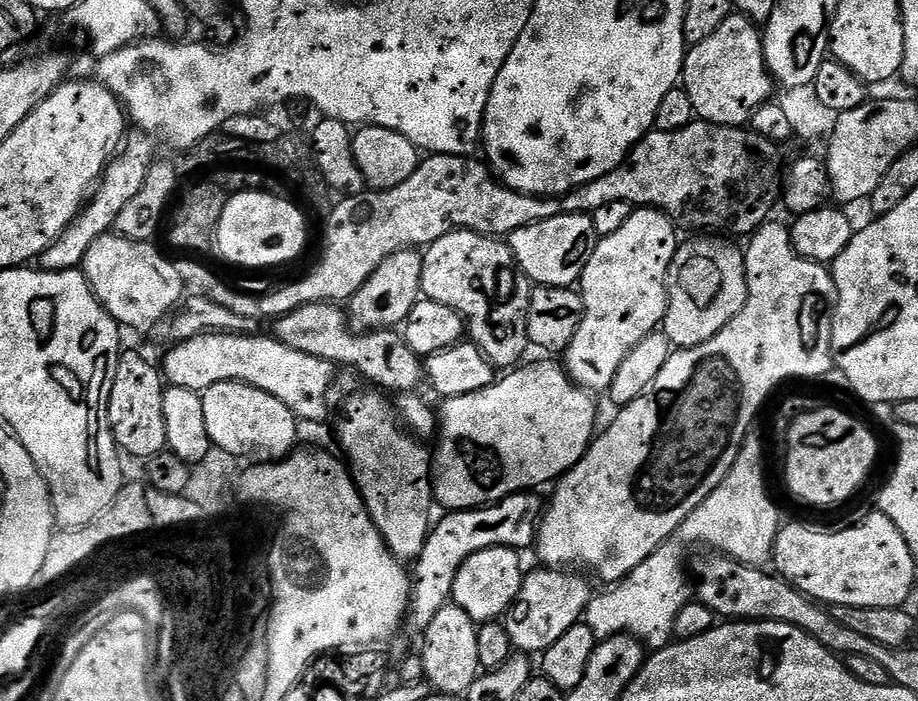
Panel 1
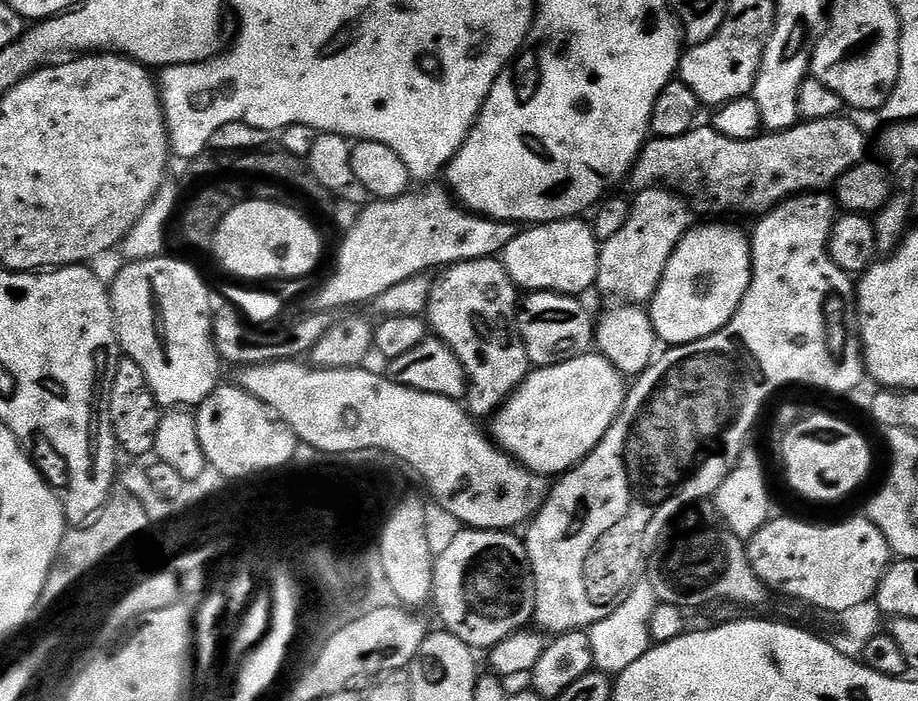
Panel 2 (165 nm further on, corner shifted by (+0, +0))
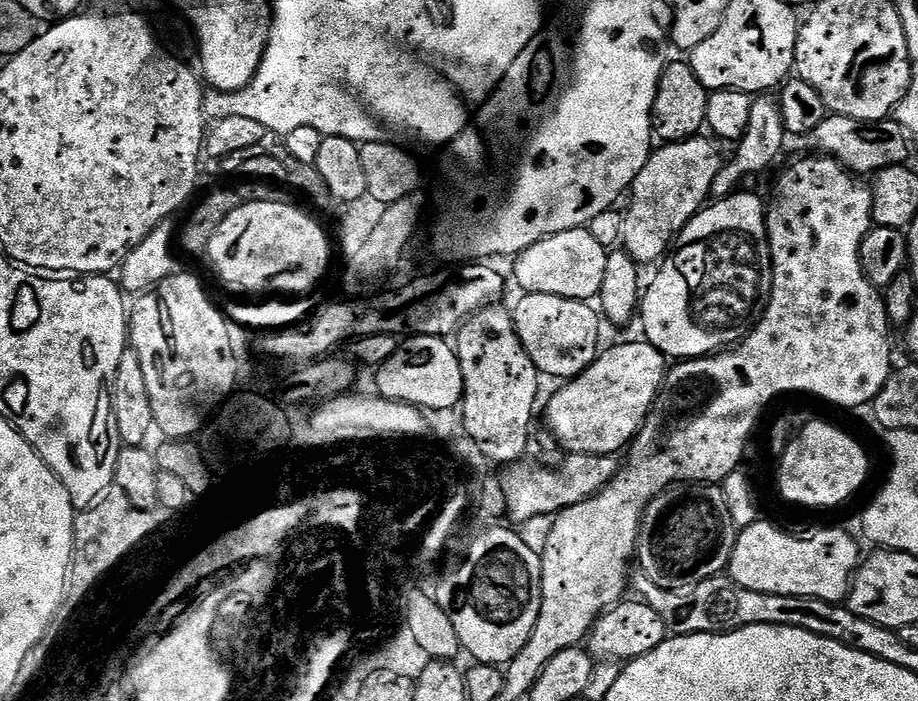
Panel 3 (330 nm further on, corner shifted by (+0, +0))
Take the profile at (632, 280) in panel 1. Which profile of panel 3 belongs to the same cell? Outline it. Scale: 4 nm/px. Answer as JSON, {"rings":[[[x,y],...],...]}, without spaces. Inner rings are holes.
{"rings":[[[693,138],[690,140],[677,140],[665,143],[664,148],[657,147],[652,157],[642,166],[638,178],[632,183],[630,197],[632,201],[628,204],[628,212],[623,213],[624,234],[622,237],[622,248],[631,254],[637,265],[655,265],[673,247],[674,241],[680,231],[690,223],[701,208],[709,203],[712,196],[714,178],[718,178],[722,167],[722,156],[717,141],[712,138]]]}

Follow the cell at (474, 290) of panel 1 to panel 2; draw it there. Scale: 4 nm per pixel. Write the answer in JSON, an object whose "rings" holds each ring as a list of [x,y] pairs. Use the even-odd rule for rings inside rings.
{"rings":[[[499,259],[450,264],[433,279],[426,319],[429,329],[462,362],[468,375],[466,407],[473,417],[491,418],[528,377],[526,346],[516,326],[518,289]]]}

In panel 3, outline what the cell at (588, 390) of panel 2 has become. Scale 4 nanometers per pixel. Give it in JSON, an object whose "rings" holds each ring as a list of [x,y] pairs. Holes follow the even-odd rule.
{"rings":[[[637,338],[633,344],[607,348],[581,376],[561,383],[548,400],[548,428],[569,453],[581,456],[623,453],[640,433],[644,419],[664,387],[666,358],[654,345]]]}

